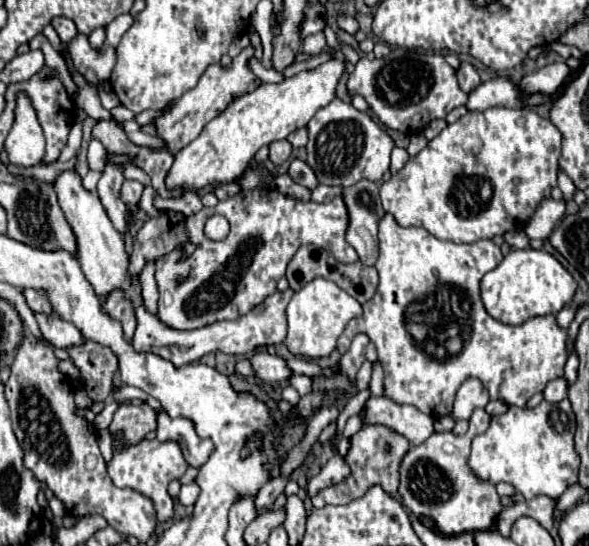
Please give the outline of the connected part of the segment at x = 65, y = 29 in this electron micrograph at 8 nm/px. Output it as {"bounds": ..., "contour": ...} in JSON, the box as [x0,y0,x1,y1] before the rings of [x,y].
{"bounds":[51,16,77,44],"contour":[[[63,16],[53,18],[53,20],[51,20],[51,26],[57,30],[57,34],[59,34],[59,38],[63,40],[63,44],[69,44],[69,42],[73,40],[73,36],[77,36],[75,22],[69,20],[69,18],[63,18]]]}

